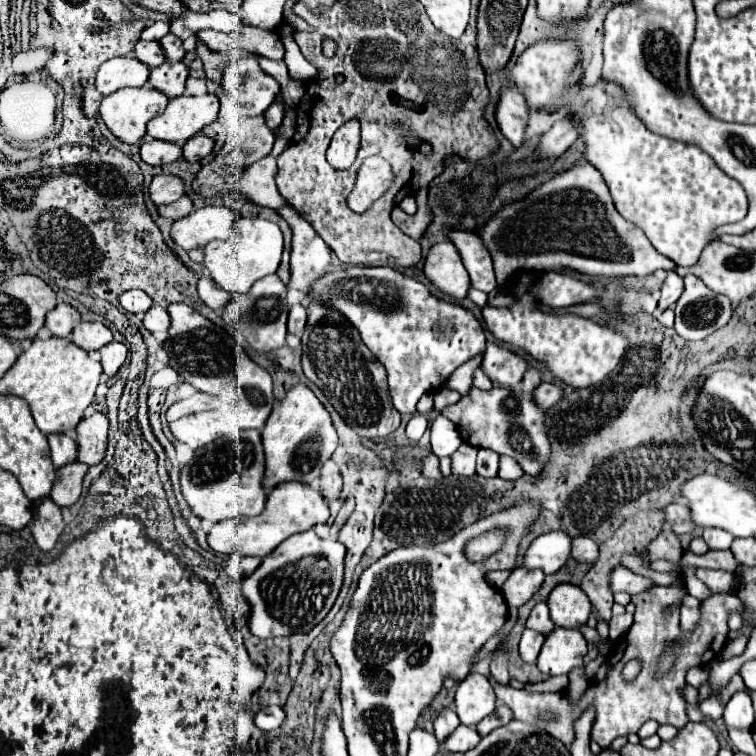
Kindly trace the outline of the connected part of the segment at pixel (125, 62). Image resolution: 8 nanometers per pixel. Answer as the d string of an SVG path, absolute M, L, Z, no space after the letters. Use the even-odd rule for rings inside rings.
M114 57L100 65L96 73L96 89L106 97L124 87L144 87L150 69L134 57Z

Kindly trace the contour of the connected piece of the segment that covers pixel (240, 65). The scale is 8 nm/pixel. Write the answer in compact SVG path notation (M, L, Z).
M257 56L227 65L222 77L224 93L232 101L254 109L254 115L262 115L274 103L280 83L260 69Z

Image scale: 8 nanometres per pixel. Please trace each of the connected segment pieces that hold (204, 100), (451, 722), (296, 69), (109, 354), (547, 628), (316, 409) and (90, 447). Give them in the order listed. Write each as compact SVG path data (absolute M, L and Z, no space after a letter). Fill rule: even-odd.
M210 93L200 97L180 95L176 99L170 99L166 111L148 123L148 135L182 147L190 137L198 135L206 125L214 123L216 117L218 117L216 95Z
M452 709L442 711L442 713L436 717L436 721L434 721L434 735L436 735L438 743L444 743L444 739L446 739L450 733L454 733L454 729L456 729L458 725L460 725L458 715L456 715Z
M282 23L282 43L286 47L286 55L284 55L284 61L288 65L288 71L290 71L290 79L294 81L308 81L310 77L316 77L316 69L304 59L304 55L300 53L296 41L292 39L292 27L288 23Z
M112 341L108 345L104 345L100 351L100 363L102 363L102 369L108 377L116 375L116 371L122 367L122 363L126 361L126 355L128 355L128 349L124 347L124 343L118 343L118 341Z
M538 603L538 605L532 609L526 627L528 627L528 629L534 629L534 631L538 631L538 633L542 633L542 635L548 635L548 633L554 629L554 623L550 621L546 603Z
M294 385L270 413L262 431L262 443L266 455L266 473L262 485L266 491L272 491L276 485L286 481L312 485L320 477L322 465L332 457L338 445L338 435L318 397L306 385Z
M94 413L84 417L78 427L78 461L86 465L98 465L108 449L108 419L102 413Z

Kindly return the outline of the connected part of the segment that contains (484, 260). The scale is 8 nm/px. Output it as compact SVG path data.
M452 231L450 239L456 243L462 263L470 273L472 287L480 289L484 293L490 293L496 289L496 277L492 258L488 255L488 249L482 245L482 241L468 231Z

